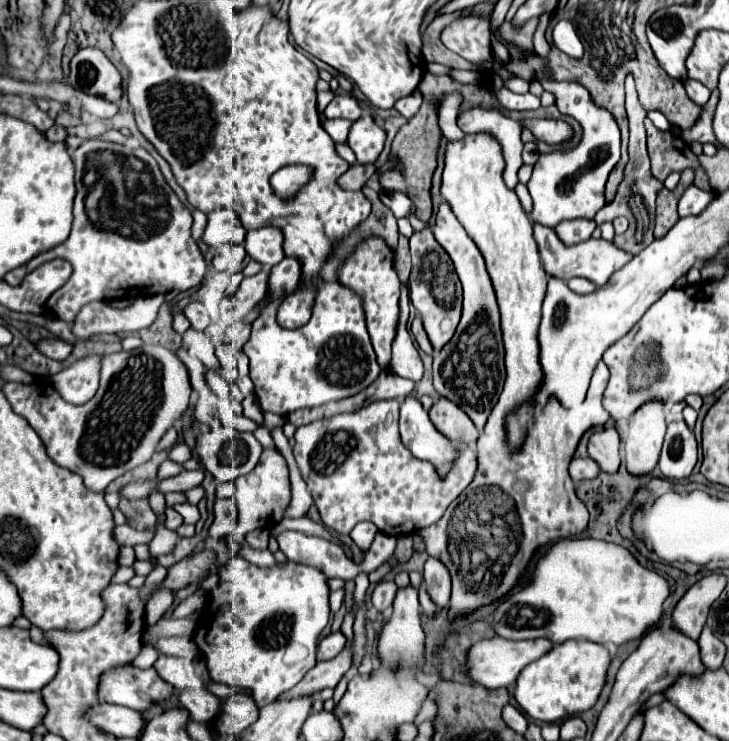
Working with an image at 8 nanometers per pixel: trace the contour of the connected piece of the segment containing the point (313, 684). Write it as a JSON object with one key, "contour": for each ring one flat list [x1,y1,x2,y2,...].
{"contour":[[346,615,344,623,342,623,342,629,340,629,346,637,346,645,344,649,334,657,334,659,328,659,328,661,322,661,318,663,314,669,310,669,306,673,306,677,288,693,284,693,282,697,300,697,304,693,316,693,316,691,322,691,326,687,336,687,338,681,350,671,352,667,352,627,350,627,350,615]]}

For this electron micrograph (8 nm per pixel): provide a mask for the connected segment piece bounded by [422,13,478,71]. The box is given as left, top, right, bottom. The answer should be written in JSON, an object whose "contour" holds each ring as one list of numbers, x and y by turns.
{"contour":[[456,13,454,15,446,15,446,17,436,17,428,29,424,31,422,35,422,55,424,59,430,63,442,63,442,65,448,65,448,67,458,67,458,69,470,69,470,71,478,71,472,63,468,63,466,59,458,57,454,51,450,51,448,47,444,47,444,43,440,41,440,31,448,25,448,21,452,21,454,17,458,17]]}

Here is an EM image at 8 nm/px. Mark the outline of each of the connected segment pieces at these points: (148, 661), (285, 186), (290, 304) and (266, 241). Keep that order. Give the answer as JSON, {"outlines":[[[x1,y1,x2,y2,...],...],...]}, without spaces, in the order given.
{"outlines":[[[146,643,144,647,142,647,142,651,140,651,140,655,134,659,134,663,136,663,136,667,140,667,140,669,146,669,146,667,152,667,154,665,154,661,158,659,158,651,156,651,156,647,152,645,152,643]],[[284,165,270,177,270,185,280,199,292,199,300,191,300,185,310,181,312,173,308,165]],[[310,289,292,293,290,297,284,299,284,305,280,305,278,309,278,323,286,329,302,327,310,319,312,301,314,301,314,293]],[[262,227,248,231,246,235,246,253,262,263,262,265,276,265,280,259,284,259,284,235,278,227]]]}

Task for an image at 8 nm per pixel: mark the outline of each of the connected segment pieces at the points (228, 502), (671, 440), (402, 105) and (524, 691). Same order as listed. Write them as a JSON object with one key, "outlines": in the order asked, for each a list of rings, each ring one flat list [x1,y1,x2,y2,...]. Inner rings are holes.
{"outlines":[[[216,499,214,503,214,523,208,529,208,535,214,539,224,539,232,533,238,521,238,507,236,499]],[[684,419,672,421,668,423,658,469,668,479,686,479,690,477,696,465,696,453,698,443,694,439,694,433,684,423]],[[414,91,412,95,402,97,402,99,394,105,394,109,396,109,398,113,402,113,406,119,412,119,412,117,416,115,416,111,420,109,420,105,422,105,422,95,420,95,420,91]],[[564,641,554,645,546,655,532,661,516,679,514,699,520,709,534,721,554,723,594,707,610,665,610,653,592,641]]]}

